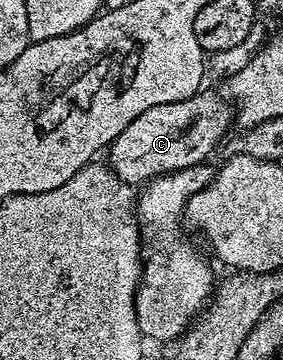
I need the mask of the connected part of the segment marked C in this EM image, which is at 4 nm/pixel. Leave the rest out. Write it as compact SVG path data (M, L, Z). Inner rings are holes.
M205 95L143 110L143 114L131 121L107 149L107 163L113 173L125 184L141 186L154 176L193 170L196 164L203 163L224 138L229 120L231 124L230 105L228 108L219 97Z

